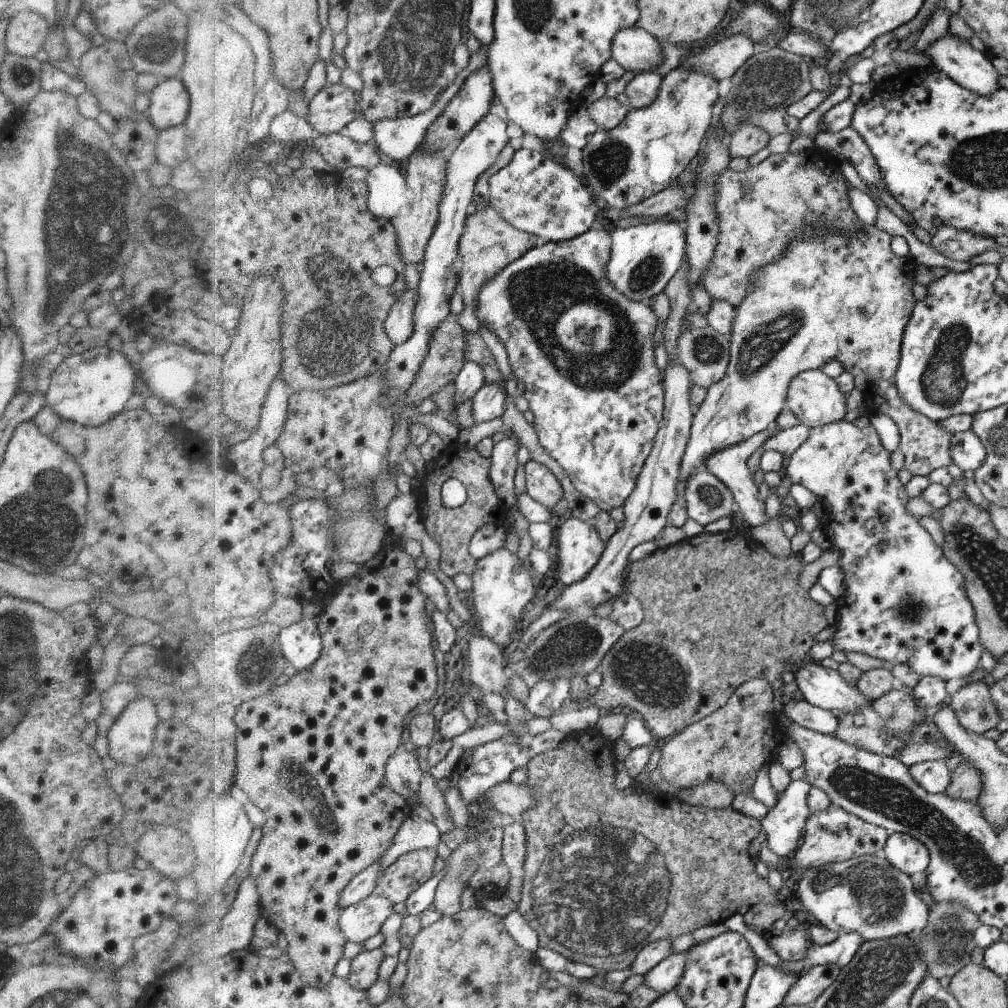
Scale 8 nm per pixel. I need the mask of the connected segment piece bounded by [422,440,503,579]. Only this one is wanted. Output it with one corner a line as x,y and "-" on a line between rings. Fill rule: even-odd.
458,440
454,441
454,444
448,448
446,454
441,455
436,460
436,468
430,470
430,473
426,473
423,478
424,482
424,492
422,495
422,511
423,518
427,524
427,530
429,534
441,545
441,570
449,577
454,579
460,572
472,576
477,560
472,558
472,555
469,553
469,544
471,538
474,536
474,533
482,526
492,523
493,525
502,518
502,506
503,502
496,497
496,491
494,490
494,485
490,480
490,468
491,468
491,458
485,458
478,453
477,450
469,448
468,445
460,444
-
450,479
458,479
468,490
468,500
466,504
462,504
458,508
448,508
444,504
444,497
442,490
444,485

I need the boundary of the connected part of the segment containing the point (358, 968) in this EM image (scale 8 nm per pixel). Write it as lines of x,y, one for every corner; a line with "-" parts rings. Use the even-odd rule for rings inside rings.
381,946
373,951
362,952
352,961
351,973
348,977
350,984
358,990
369,990
379,981
381,968
385,959
385,952

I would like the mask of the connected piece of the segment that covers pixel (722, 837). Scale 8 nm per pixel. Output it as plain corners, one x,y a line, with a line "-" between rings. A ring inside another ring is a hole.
595,727
592,731
586,731
583,733
580,733
579,735
568,735
557,748
550,749
546,755
540,754
539,756
534,756
527,764
527,775
528,775
528,788
532,790
532,793
534,794
534,798
537,799
537,804
542,806
544,802
546,802
546,806
552,806
552,811
549,815
549,817
543,817
535,814
529,814
523,816
520,820
522,821
523,825
525,826
525,834
528,837
528,854
525,856
525,866
522,868
525,872
525,876
523,877
523,885
521,890
521,899
518,904
517,910
520,911
520,914
524,916
527,920
530,921
532,924
532,927
540,934
540,941
542,946
545,946
548,949
554,949
557,952
564,955
568,960
576,961
580,963
586,963
590,966
593,966
602,973
608,973
608,972
618,972
623,971
624,969
630,969
632,967
632,964
634,962
634,959
637,958
637,955
640,954
640,952
648,946
649,943
653,943
657,940
671,940
673,938
676,938
677,936
682,936
682,934
690,934
696,931
698,928
702,928
705,926
708,926
710,924
716,924
716,923
724,923
728,918
732,916
732,914
736,914
744,904
746,906
756,906
756,904
765,904
765,905
775,905
781,902
781,900
777,899
776,895
778,891
775,888
772,888
772,886
769,885
767,878
761,878
756,873
756,862
753,859
754,857
750,856
749,853
749,847
752,841
757,838
761,831
761,822
758,819
753,819
752,817
746,816
740,811
737,811
736,809
732,807
728,807
726,809
714,809
714,810
708,810
708,808
703,806
694,806
686,804
685,802
682,802
678,797
673,797
671,794
666,792
648,792
647,790
644,790
643,788
640,788
639,786
628,786
625,790
618,790
616,786
614,786
614,781
616,780
616,766
615,766
615,756
613,753
613,744
608,739
604,740
604,737
599,734
597,728
-
582,757
592,758
594,760
594,764
597,764
597,766
594,766
594,768
597,768
596,770
580,770
580,760

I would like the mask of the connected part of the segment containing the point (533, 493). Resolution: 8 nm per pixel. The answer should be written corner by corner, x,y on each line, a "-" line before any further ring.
532,459
525,464
524,472
526,472
526,493
551,511
564,496
564,490
556,476
546,468
546,465

